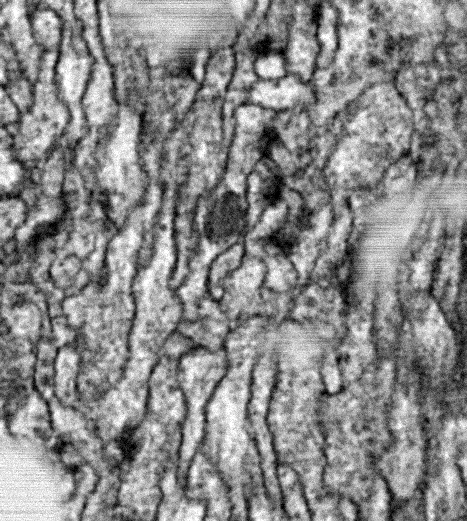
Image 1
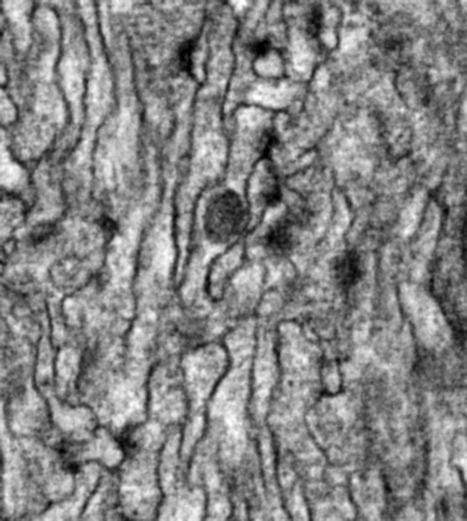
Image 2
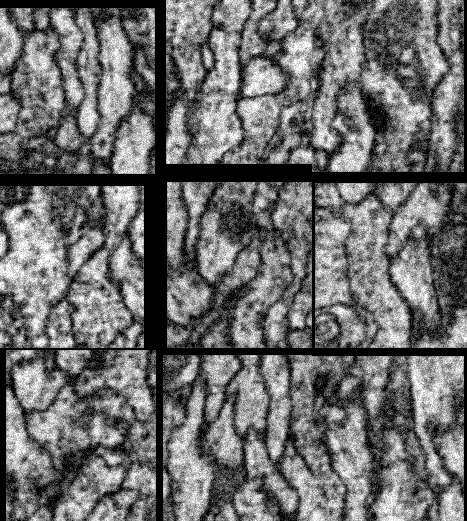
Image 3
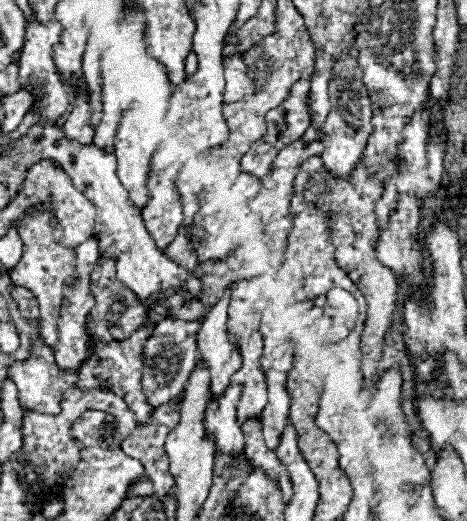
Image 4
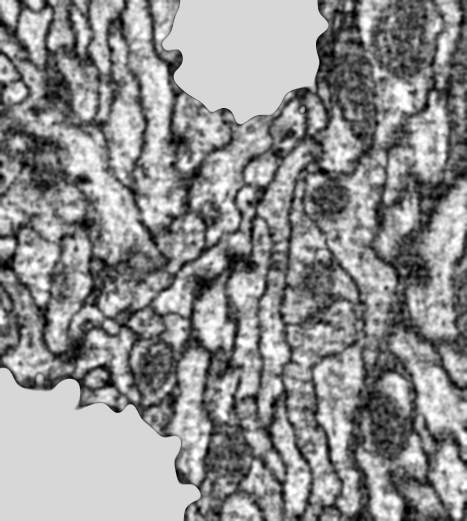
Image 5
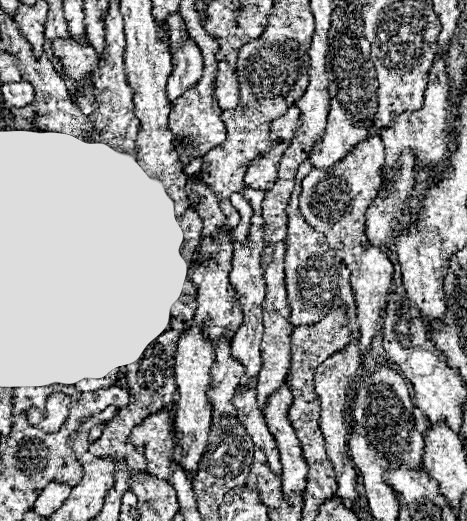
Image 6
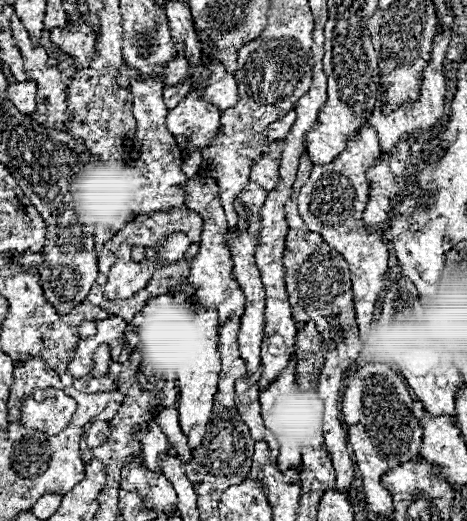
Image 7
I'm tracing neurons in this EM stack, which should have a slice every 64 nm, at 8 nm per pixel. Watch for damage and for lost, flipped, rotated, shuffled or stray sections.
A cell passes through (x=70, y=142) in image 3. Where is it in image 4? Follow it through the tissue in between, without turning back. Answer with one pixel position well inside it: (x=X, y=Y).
(x=77, y=127)

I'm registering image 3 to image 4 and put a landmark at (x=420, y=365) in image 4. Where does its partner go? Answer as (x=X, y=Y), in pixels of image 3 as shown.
(x=421, y=380)

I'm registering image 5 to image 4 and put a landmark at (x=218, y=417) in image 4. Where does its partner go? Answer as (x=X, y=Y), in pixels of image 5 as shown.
(x=213, y=410)

